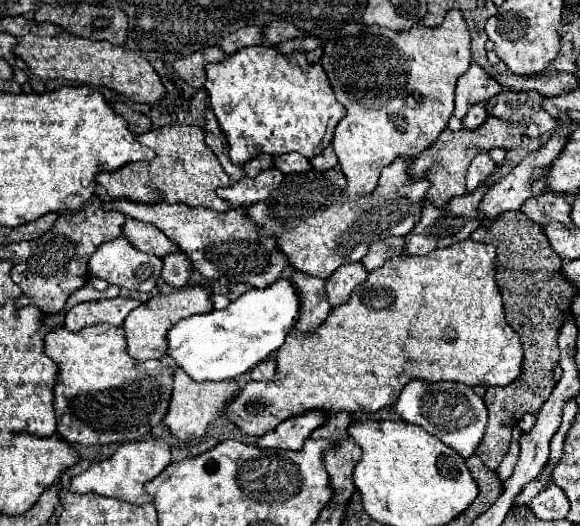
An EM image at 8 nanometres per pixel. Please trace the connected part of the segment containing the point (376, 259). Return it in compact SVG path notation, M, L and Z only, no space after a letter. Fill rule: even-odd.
M385 238L385 240L381 240L381 242L371 244L367 256L365 256L361 262L363 262L365 270L371 272L371 270L383 266L383 262L389 260L391 256L395 256L395 254L403 254L403 250L405 250L403 238Z

